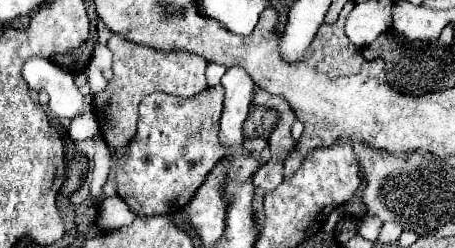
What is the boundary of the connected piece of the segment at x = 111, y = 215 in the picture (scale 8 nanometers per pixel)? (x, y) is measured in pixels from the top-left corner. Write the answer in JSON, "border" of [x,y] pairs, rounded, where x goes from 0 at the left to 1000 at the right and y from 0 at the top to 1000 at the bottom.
{"border":[[[253,786],[253,794],[235,794],[222,819],[213,907],[231,931],[248,931],[248,923],[262,923],[262,915],[275,915],[275,907],[292,899],[292,883],[297,883],[297,859],[279,835],[275,810],[266,810]]]}

